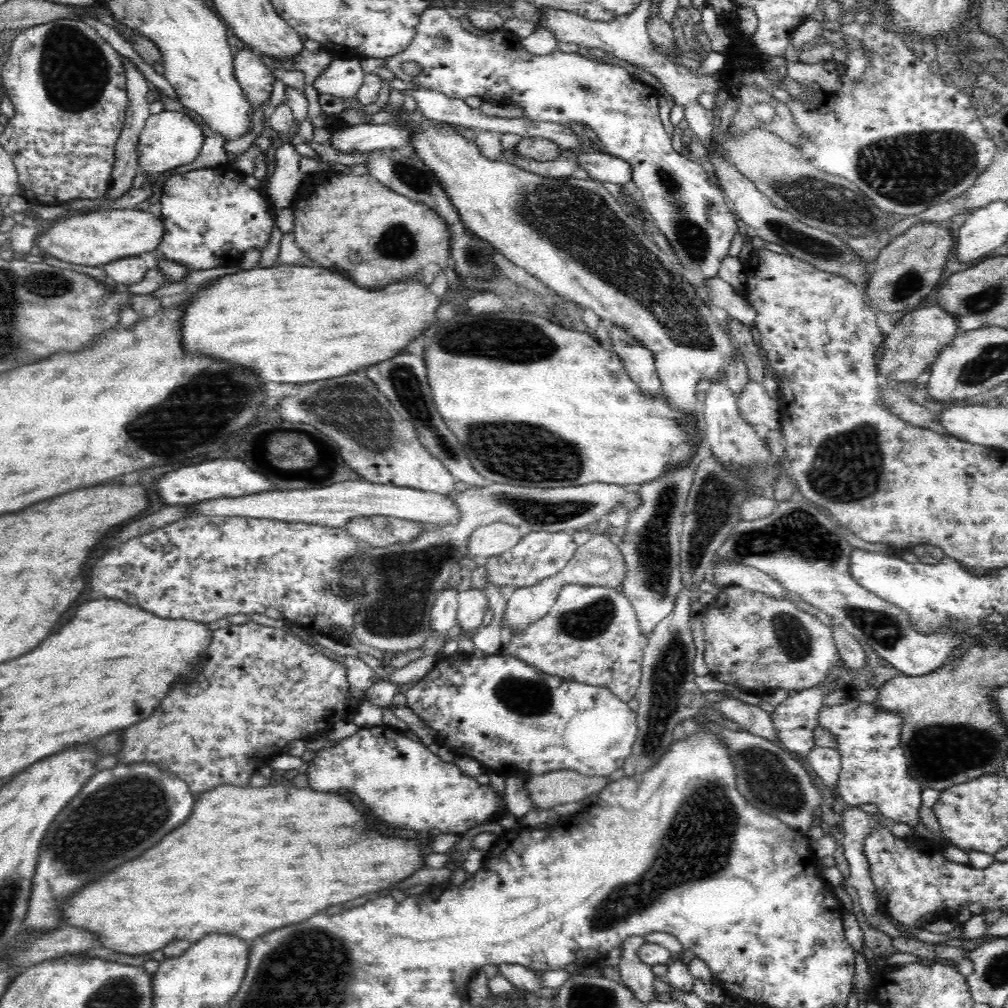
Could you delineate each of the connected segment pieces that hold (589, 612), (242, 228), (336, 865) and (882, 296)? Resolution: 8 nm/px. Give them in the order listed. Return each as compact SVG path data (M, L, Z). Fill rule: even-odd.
M566 584L544 618L536 620L532 626L509 632L511 637L505 653L549 675L608 687L622 702L635 698L645 641L634 607L619 588Z
M206 167L176 173L170 176L160 198L160 217L165 224L164 242L156 248L157 258L186 265L192 270L206 270L216 266L227 266L229 258L240 257L246 250L262 250L268 242L275 224L275 212L266 195L259 188L250 188L243 181L244 177L236 171L220 171L215 167Z
M223 784L212 788L212 792L204 792L196 802L192 818L176 832L164 836L156 848L122 864L116 872L68 900L64 904L64 922L96 932L102 946L122 954L154 952L176 938L196 942L210 932L252 940L270 930L298 924L314 916L316 910L390 888L410 878L424 864L428 840L430 836L404 840L372 832L366 814L338 794L286 788L282 784L266 788ZM336 828L352 828L352 832L336 832Z
M916 222L904 234L894 238L888 246L880 250L878 256L869 263L870 282L865 288L867 305L876 312L891 312L899 317L909 310L913 310L924 302L928 294L934 294L939 287L940 275L944 270L947 260L954 254L952 247L954 240L949 226L944 222Z

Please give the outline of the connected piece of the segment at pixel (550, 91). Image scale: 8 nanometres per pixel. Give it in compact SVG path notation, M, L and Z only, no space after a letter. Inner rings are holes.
M431 6L423 12L418 23L416 37L406 50L388 56L387 68L398 79L414 83L420 88L432 89L452 98L465 99L480 96L486 102L515 104L523 109L528 120L550 121L566 127L571 122L580 122L599 143L602 152L626 160L632 167L632 179L639 193L640 204L652 215L652 221L673 250L681 275L697 292L707 279L717 278L722 259L728 255L732 238L738 230L738 220L728 209L728 198L723 190L710 181L708 174L695 159L687 158L672 149L671 138L658 115L658 98L661 94L652 86L644 84L629 74L626 68L600 64L588 60L577 52L555 50L546 55L533 55L522 47L522 40L506 30L471 34L464 30L460 20L450 17L443 7ZM415 62L422 68L418 76L408 76L402 66Z

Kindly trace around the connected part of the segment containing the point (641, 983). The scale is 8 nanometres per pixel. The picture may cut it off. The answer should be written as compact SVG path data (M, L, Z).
M632 936L620 944L622 947L622 958L618 964L622 984L634 993L638 1001L648 1005L656 1001L656 990L654 980L657 977L653 974L650 965L646 965L638 958L637 950L644 944L644 936Z

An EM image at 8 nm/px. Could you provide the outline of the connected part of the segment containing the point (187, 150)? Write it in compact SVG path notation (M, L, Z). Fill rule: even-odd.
M166 109L160 114L151 114L138 140L137 163L140 165L141 173L145 172L148 178L154 179L168 170L196 160L206 137L201 128L202 126L184 112Z

